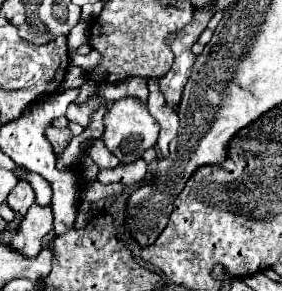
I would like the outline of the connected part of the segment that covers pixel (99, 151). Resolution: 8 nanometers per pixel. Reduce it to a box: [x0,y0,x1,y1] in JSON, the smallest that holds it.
[87,139,120,169]

